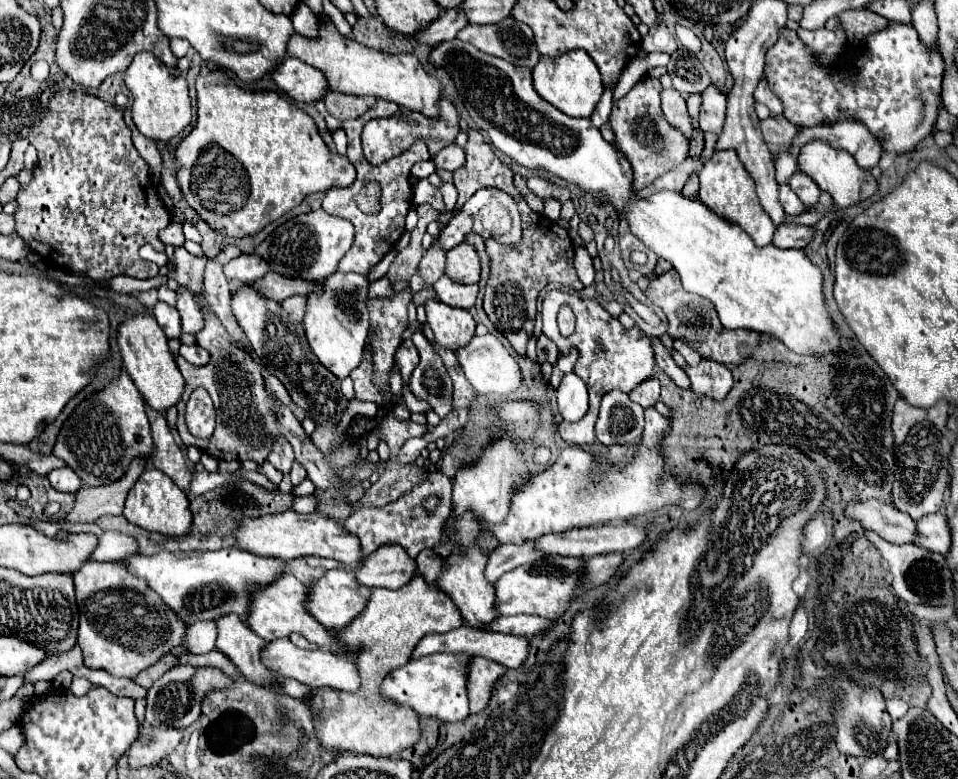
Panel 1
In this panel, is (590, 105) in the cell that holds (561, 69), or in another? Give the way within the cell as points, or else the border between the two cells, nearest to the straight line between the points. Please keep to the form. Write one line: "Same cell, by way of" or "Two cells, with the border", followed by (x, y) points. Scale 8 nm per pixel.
Same cell, by way of (570, 90), (585, 95)

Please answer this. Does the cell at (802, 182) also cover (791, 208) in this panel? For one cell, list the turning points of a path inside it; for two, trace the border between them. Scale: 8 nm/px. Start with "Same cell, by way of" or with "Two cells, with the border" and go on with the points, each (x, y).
Two cells, with the border (788, 184), (792, 188), (792, 191), (794, 191), (794, 193), (798, 195), (798, 197), (802, 200), (802, 203), (804, 203), (804, 205), (807, 208)

